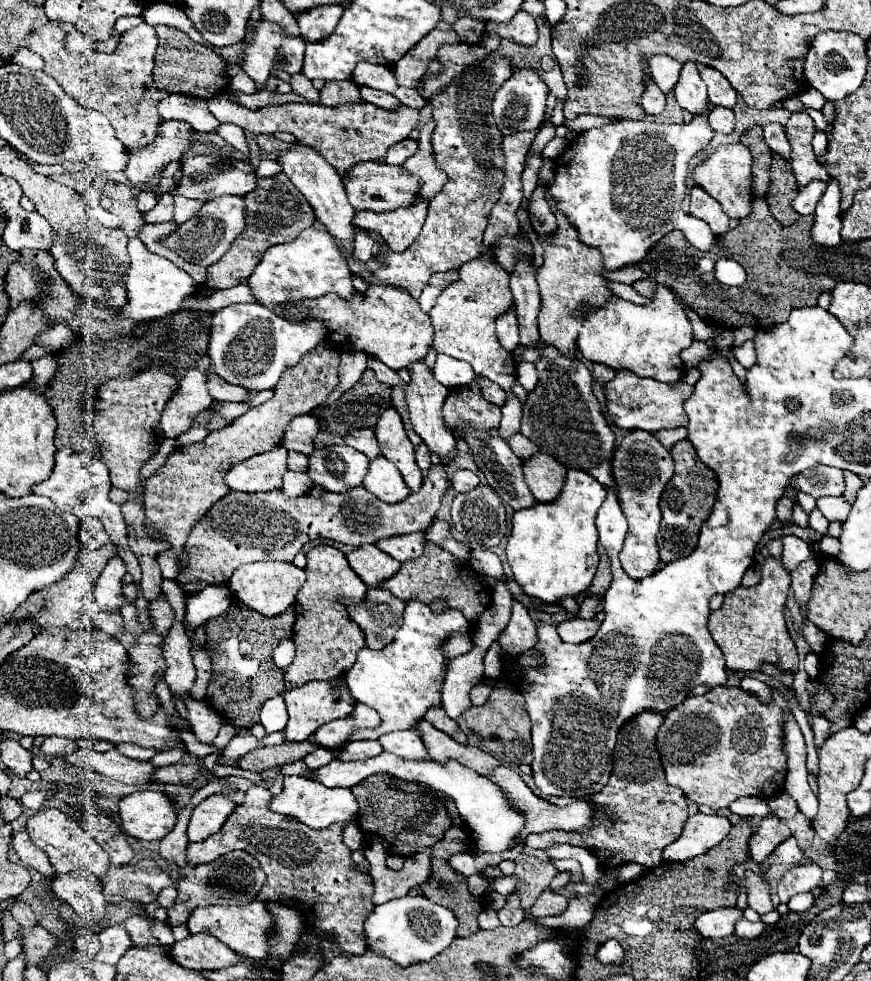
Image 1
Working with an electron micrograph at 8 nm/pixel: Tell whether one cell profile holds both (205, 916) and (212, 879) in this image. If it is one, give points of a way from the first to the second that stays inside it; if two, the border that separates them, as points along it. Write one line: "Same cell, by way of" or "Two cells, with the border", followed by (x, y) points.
Two cells, with the border (186, 924), (194, 909), (209, 906), (244, 906), (256, 900)

